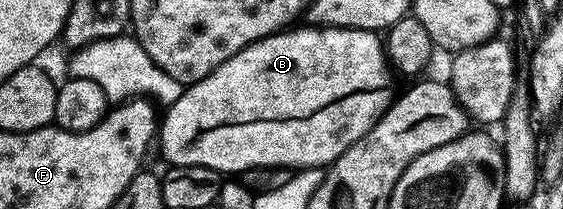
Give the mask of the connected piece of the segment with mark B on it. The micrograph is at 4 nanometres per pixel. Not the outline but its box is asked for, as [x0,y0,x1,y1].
[158,24,398,176]

